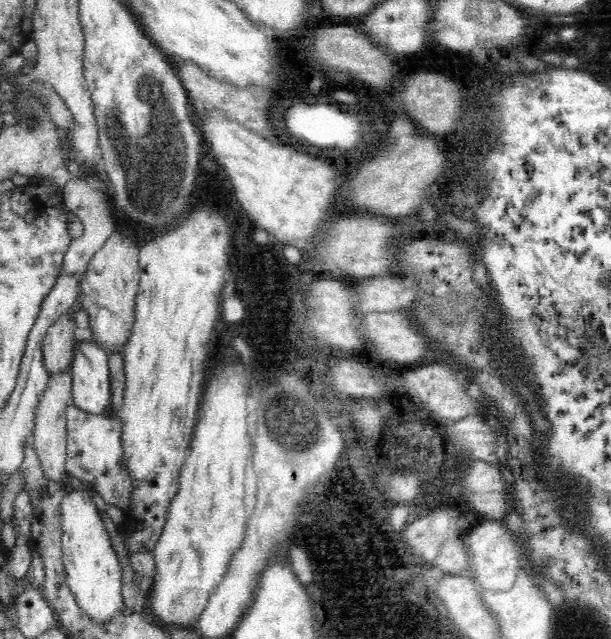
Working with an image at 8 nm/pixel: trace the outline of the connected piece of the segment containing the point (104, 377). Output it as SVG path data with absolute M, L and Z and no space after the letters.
M79 341L72 360L74 405L89 414L107 414L113 398L108 354L95 342Z

